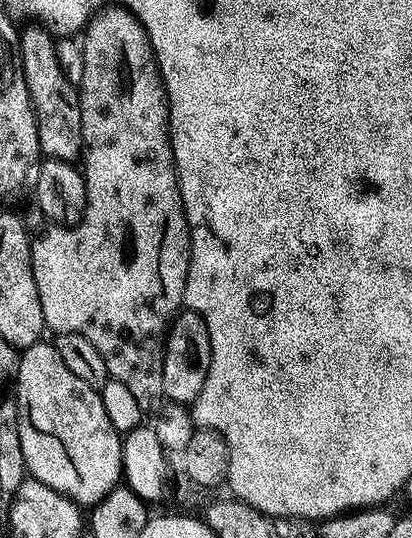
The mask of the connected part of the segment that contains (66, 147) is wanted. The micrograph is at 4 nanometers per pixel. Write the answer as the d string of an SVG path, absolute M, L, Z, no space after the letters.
M40 23L37 24L29 24L26 28L20 29L19 55L29 97L33 100L39 146L46 157L73 162L83 152L81 98L74 81L72 84L65 77L64 70L61 69L61 60L57 57L56 42L58 43L58 41L55 39L54 33L48 27L42 26Z

